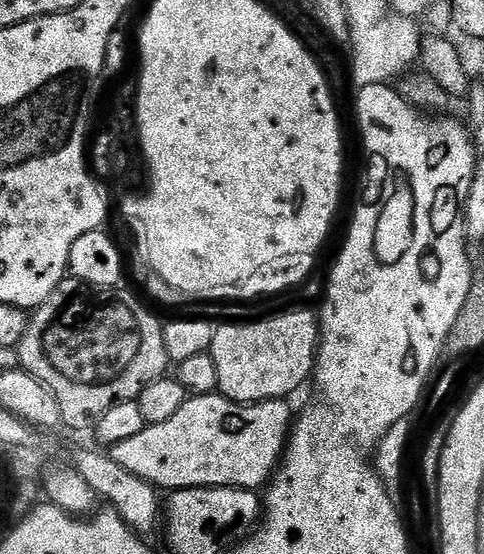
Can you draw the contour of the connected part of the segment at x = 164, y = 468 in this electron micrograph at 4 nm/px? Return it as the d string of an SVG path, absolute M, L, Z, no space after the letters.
M193 396L175 410L167 422L145 427L135 438L112 445L111 455L123 470L145 480L158 490L178 488L248 488L261 490L268 485L289 439L291 415L284 399L258 404L236 404L226 396Z

